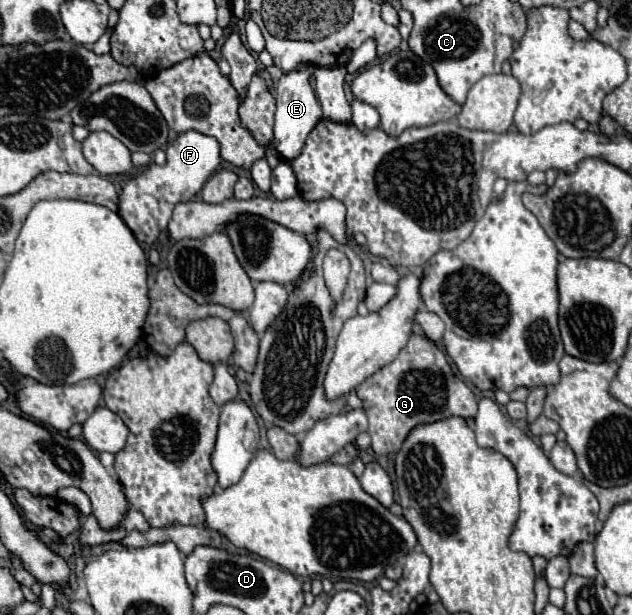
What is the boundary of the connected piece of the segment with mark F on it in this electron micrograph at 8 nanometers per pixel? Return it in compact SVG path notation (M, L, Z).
M186 131L178 135L166 149L166 165L150 163L140 175L130 179L122 187L118 215L124 219L134 237L146 245L152 245L160 231L168 227L172 209L180 201L194 199L208 177L220 167L220 147L214 137L198 131Z

